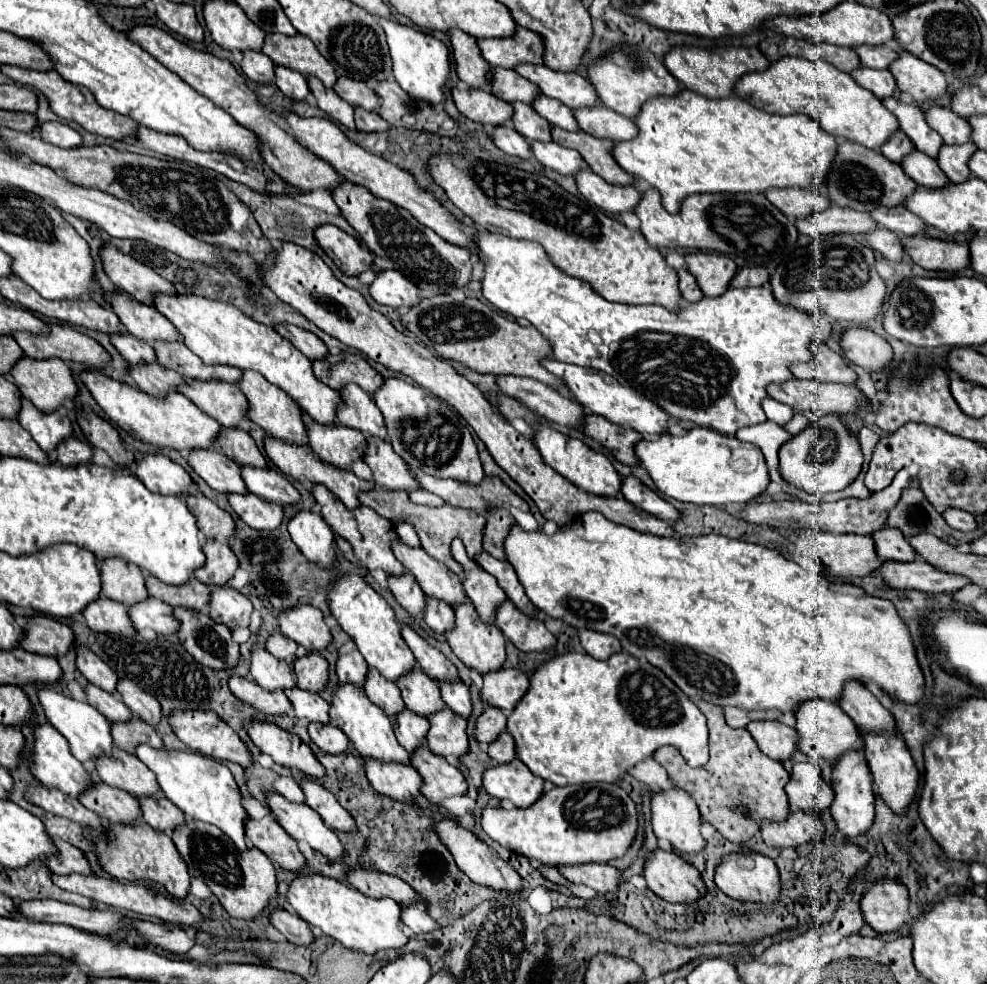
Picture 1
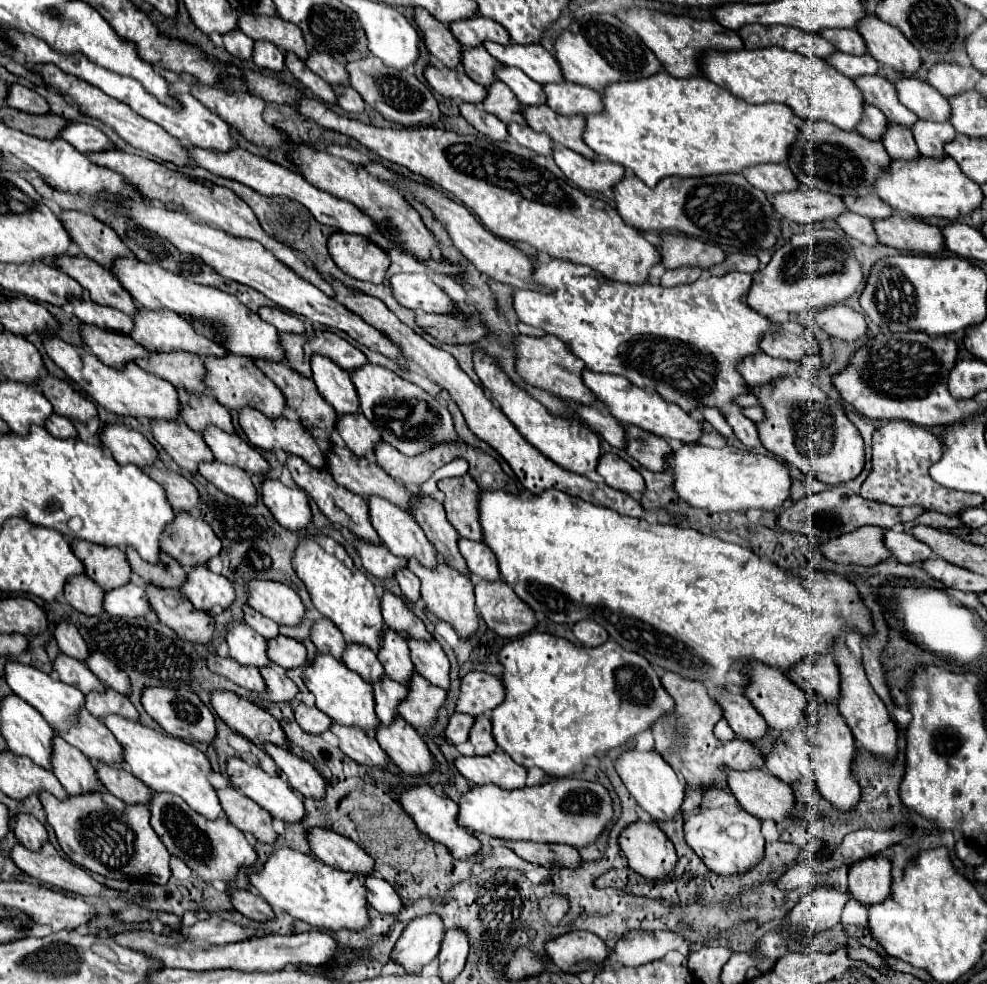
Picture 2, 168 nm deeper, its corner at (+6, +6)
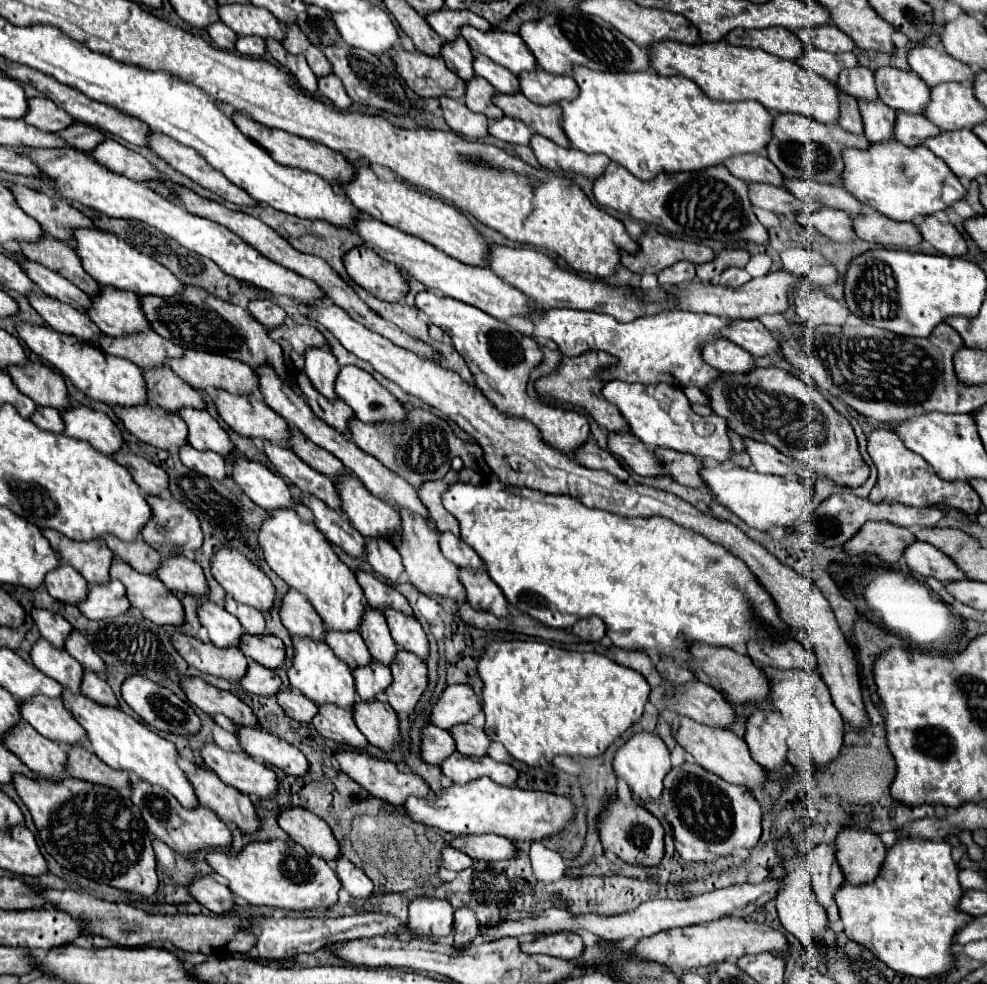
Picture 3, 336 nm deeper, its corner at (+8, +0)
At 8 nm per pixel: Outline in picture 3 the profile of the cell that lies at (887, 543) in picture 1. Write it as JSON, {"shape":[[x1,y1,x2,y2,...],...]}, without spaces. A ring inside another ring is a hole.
{"shape":[[923,541,911,543,905,549,903,557,907,567,923,577,935,577,943,583,965,579,965,575,957,569,957,565,945,553,941,553,929,543,923,543]]}

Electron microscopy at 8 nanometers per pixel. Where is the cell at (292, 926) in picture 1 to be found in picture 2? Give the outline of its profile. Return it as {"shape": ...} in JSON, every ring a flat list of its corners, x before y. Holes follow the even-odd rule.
{"shape":[[233,889,231,891,231,905,235,911,239,911,241,915,253,919,253,921,271,921,275,917,275,913,271,911,269,905,265,905,265,901,261,901,259,895,253,895,251,891,241,891,241,889]]}

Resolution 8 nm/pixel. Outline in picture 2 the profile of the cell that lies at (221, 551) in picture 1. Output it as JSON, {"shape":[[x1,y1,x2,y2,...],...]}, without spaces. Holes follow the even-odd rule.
{"shape":[[177,513,161,533,159,545,185,569,205,565,221,551,221,541,199,513]]}

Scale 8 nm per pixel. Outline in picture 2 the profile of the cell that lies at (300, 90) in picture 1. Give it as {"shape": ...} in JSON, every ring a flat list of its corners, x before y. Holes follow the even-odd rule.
{"shape":[[259,39,253,45,253,63,257,67,269,69,273,73,279,73,285,67,285,57,283,57,283,51,279,51,277,45]]}

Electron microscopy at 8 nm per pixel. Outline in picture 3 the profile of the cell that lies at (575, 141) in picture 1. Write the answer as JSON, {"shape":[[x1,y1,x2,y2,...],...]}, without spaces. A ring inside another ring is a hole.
{"shape":[[497,93,493,99,495,99,495,105,501,107,507,117,515,117,527,123,527,127,531,127,533,133,539,133,561,147,571,147,567,135,563,135,563,129,559,127,559,121,563,117,563,113,559,111,559,105,537,105,537,103,531,103,521,93,519,95]]}

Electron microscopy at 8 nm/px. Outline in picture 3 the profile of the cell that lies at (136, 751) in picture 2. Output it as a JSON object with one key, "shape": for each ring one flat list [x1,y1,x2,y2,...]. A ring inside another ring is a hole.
{"shape":[[65,689,63,703,73,713,73,717,85,727,89,741,91,741,91,749,95,751,95,755,99,755,101,761,105,761,113,769,127,771,133,779,147,781,151,785,159,785,159,787,167,789,187,809,199,807,199,799,195,795,195,789,191,787,187,775,183,773,183,769,177,763,179,751,171,741,159,737,147,725,135,721,131,715,123,713,121,709,97,705,97,703,89,701,87,697,83,697,81,693,73,695,71,691]]}

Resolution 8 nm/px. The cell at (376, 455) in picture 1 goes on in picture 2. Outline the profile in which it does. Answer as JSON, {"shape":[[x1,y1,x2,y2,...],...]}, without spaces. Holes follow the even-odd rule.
{"shape":[[361,411,337,415,335,427,343,437,347,449,359,457,363,457,367,451,373,451,373,445,381,441,377,437,377,429,373,429,371,421]]}

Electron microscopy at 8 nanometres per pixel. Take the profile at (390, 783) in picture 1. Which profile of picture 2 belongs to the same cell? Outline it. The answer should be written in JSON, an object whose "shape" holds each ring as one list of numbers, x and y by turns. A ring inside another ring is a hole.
{"shape":[[331,723,329,729,333,735,339,739,341,751,351,757,357,763,365,763,371,767,385,767,387,765,387,753,379,747,373,735,367,735,365,731,357,727,347,727,347,725,337,725]]}

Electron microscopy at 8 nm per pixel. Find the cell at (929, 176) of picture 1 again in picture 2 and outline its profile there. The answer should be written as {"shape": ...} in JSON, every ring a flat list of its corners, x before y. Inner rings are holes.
{"shape":[[889,123,885,133,881,135,881,143,891,159,913,159,919,157,917,145,913,143,913,135,909,127]]}

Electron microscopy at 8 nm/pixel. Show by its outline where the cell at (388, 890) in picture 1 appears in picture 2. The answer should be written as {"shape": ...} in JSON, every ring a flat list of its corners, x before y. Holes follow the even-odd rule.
{"shape":[[313,827,307,831,311,853,323,863,351,873,373,873,373,859,351,839,325,829]]}

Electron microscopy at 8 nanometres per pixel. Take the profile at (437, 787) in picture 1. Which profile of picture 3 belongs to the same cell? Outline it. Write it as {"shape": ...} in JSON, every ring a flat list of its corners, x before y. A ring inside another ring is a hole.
{"shape":[[377,699,373,703,359,701,353,709,353,719,367,741,381,751,393,751,403,741,399,731,399,717,383,699]]}

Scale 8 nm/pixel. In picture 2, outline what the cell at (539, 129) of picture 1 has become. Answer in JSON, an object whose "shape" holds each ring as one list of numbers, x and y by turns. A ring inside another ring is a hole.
{"shape":[[493,81,487,89,485,99,481,101,481,107,489,113,493,113,495,117,499,117,503,123,507,121,515,121,515,123,525,123,521,111,519,111,519,101,513,97,513,91,509,87,505,87,505,83,501,81]]}

